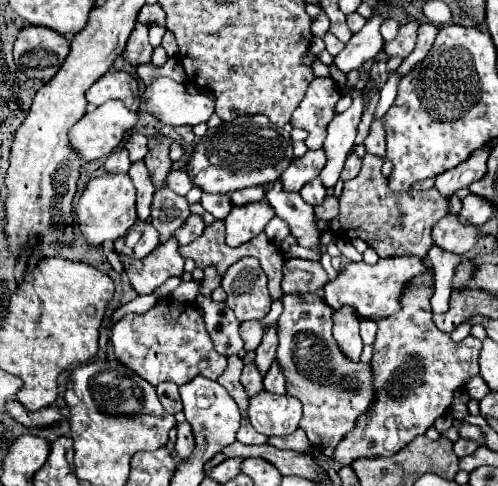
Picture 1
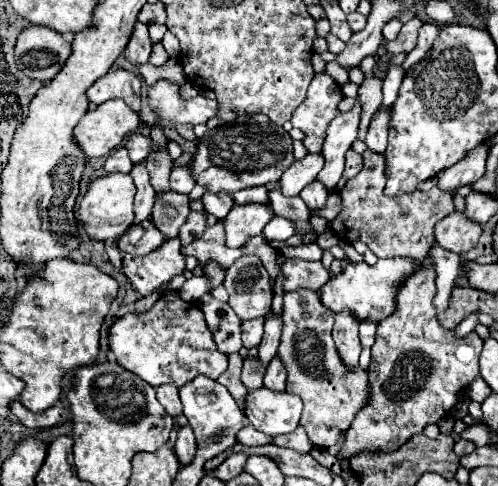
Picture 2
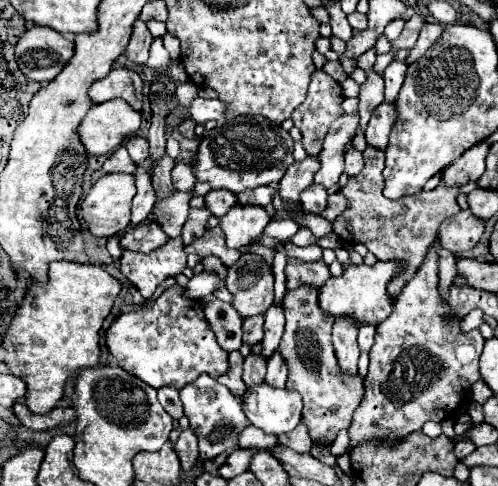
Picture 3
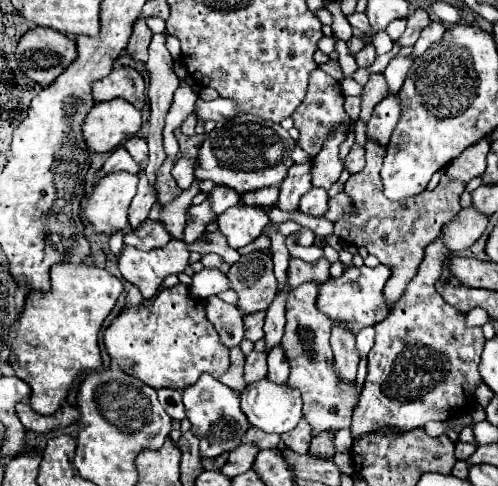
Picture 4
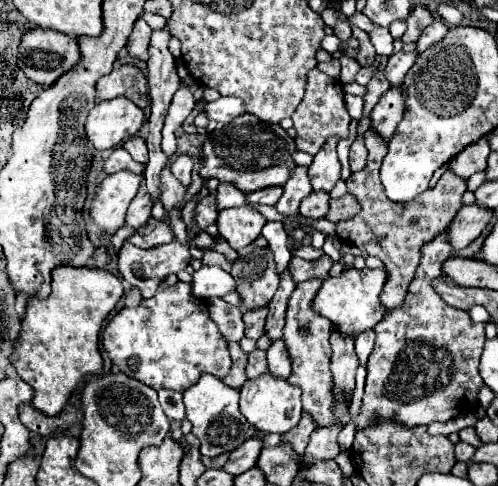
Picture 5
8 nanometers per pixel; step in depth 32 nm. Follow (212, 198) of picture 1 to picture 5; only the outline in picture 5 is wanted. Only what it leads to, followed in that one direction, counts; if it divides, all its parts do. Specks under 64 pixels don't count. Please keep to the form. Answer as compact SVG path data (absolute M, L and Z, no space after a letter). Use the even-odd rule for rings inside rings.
M220 184L216 188L216 208L218 208L218 212L232 208L232 206L246 206L246 204L248 204L246 194L240 192L238 188L234 188L232 184Z

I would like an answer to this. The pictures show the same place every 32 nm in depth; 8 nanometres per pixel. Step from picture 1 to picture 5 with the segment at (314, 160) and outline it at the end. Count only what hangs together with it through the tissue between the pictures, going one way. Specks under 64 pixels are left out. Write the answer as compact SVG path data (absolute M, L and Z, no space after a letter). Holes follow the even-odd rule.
M306 166L292 168L292 176L284 182L282 190L284 192L282 192L276 208L284 216L288 216L284 220L284 224L288 224L288 226L300 226L298 218L296 218L298 216L298 206L300 206L302 198L312 192L312 186L310 186L310 180L308 180L308 168Z

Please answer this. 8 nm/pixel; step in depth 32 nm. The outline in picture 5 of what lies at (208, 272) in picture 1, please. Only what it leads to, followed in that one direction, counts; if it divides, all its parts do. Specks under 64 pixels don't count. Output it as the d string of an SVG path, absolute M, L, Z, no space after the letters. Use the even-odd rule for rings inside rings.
M205 250L202 257L203 265L218 266L229 272L232 267L232 262L228 262L224 255L213 250Z

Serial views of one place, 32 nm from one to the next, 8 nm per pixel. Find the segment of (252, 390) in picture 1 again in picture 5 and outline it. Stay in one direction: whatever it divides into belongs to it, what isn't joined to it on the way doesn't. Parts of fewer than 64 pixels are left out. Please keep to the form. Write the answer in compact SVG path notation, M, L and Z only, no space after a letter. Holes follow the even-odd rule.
M254 350L248 354L248 364L246 364L246 378L254 380L256 376L262 376L264 372L268 372L268 364L266 364L266 352L264 350Z

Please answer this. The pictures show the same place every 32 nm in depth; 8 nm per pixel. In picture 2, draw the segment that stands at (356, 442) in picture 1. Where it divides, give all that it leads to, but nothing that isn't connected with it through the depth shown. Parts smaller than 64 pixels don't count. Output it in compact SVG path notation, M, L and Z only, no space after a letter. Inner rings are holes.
M424 266L398 292L398 310L378 324L376 342L370 362L370 400L362 408L346 432L346 442L338 452L338 460L350 460L360 452L394 452L426 424L438 422L450 414L458 402L460 390L478 378L478 356L482 340L472 332L468 360L460 360L458 348L466 346L466 338L456 340L452 330L444 330L436 320L432 298L436 294L434 266Z

